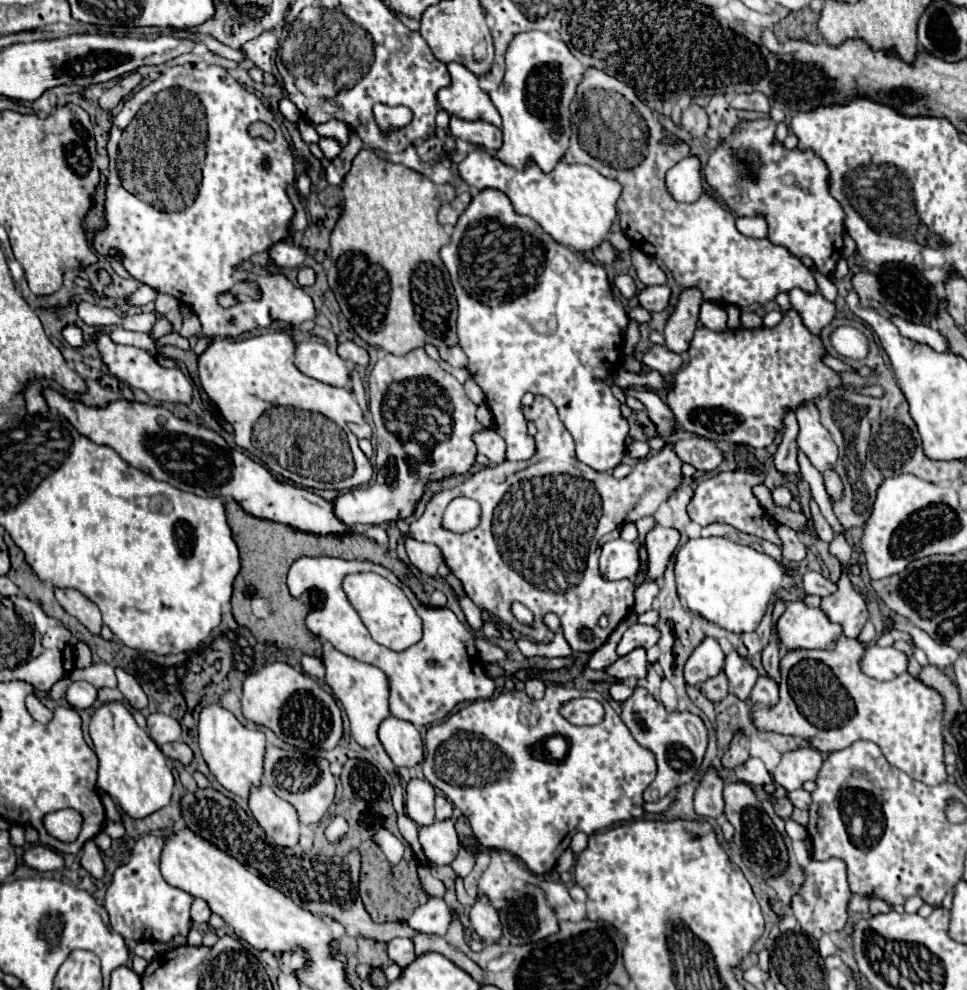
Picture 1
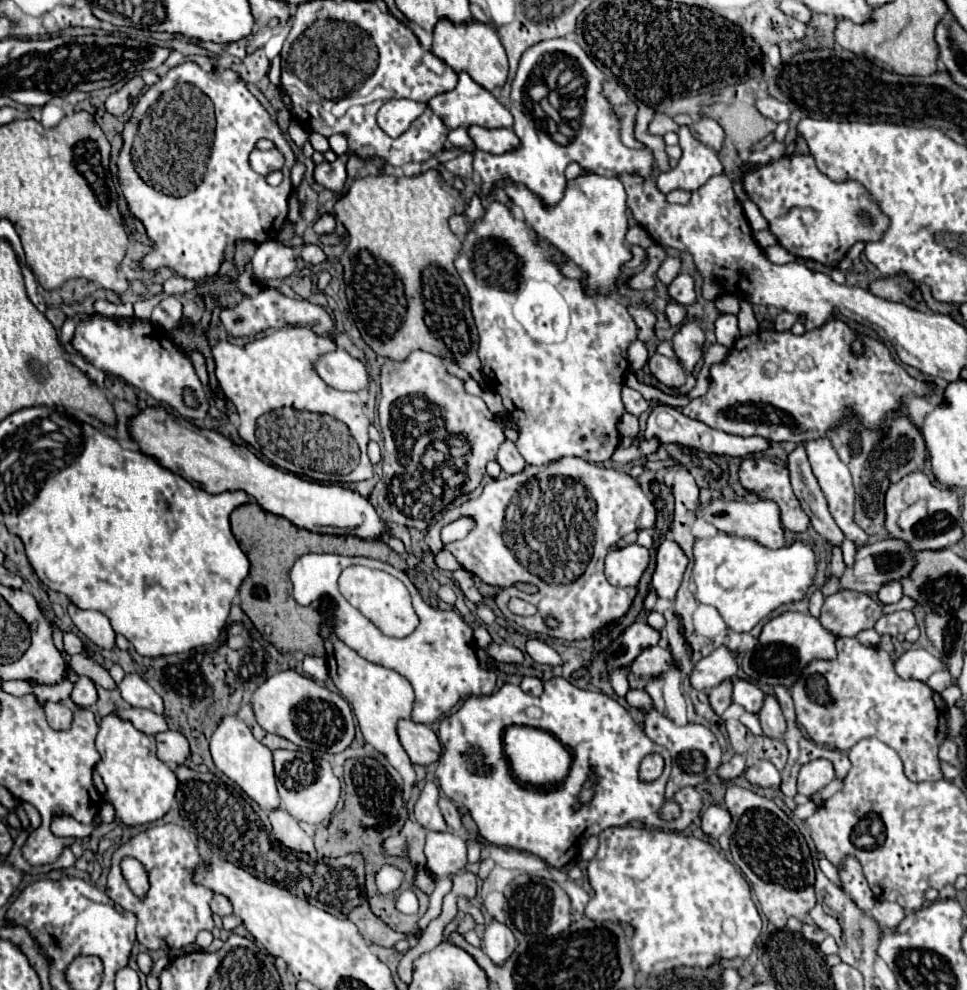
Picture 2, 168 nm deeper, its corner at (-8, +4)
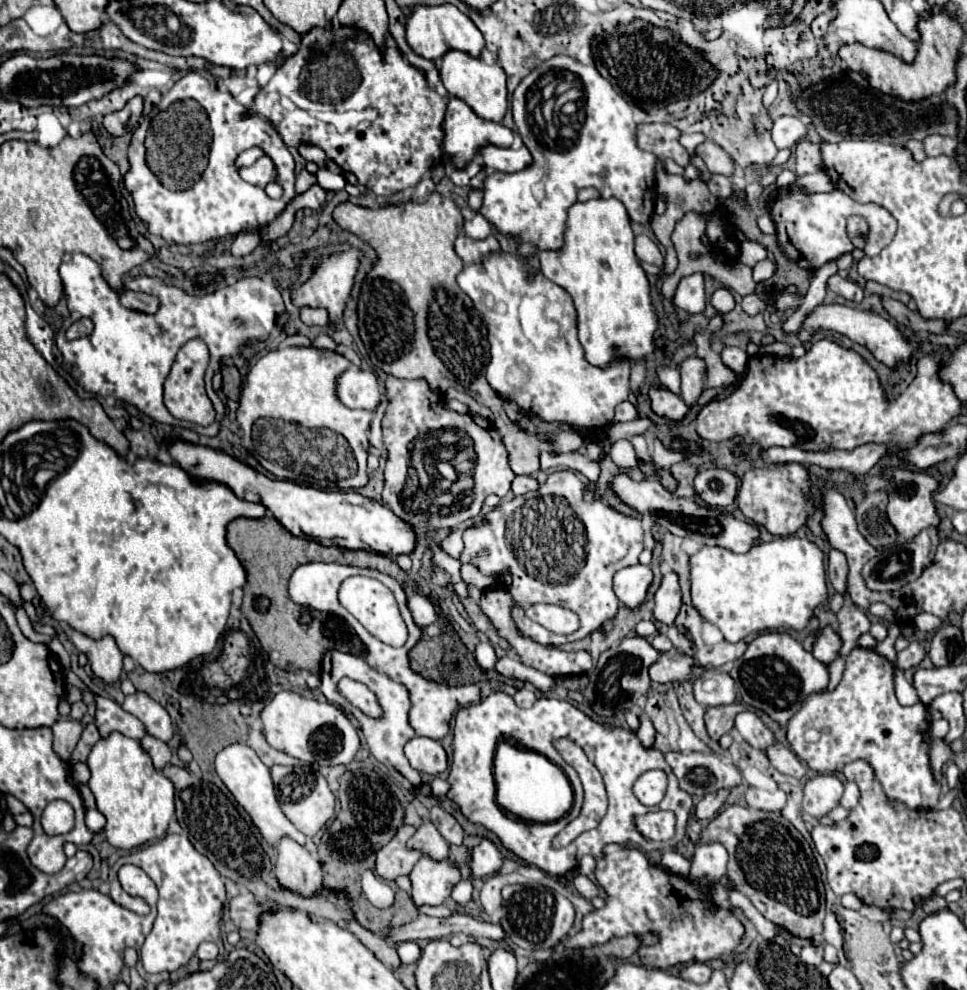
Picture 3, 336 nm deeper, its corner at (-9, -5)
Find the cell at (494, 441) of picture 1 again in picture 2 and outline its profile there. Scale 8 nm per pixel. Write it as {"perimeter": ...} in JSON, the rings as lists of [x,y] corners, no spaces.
{"perimeter":[[[506,440],[502,444],[502,448],[498,450],[498,464],[502,466],[502,472],[508,474],[508,476],[518,474],[518,472],[522,472],[526,468],[524,458],[520,456],[520,452],[516,450],[516,446],[510,440]]]}

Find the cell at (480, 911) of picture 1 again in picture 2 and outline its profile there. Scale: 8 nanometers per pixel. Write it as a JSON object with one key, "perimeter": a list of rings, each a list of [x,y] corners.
{"perimeter":[[[494,920],[490,926],[486,926],[484,938],[482,938],[482,950],[496,966],[502,966],[510,958],[514,948],[516,948],[516,938],[512,936],[506,924],[500,924]]]}

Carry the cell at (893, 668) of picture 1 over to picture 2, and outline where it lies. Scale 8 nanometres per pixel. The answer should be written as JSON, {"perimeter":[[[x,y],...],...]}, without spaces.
{"perimeter":[[[912,648],[912,650],[904,652],[902,656],[898,656],[898,660],[894,664],[894,670],[904,680],[914,678],[914,680],[926,682],[934,672],[944,670],[944,664],[934,654],[930,654],[922,648]]]}

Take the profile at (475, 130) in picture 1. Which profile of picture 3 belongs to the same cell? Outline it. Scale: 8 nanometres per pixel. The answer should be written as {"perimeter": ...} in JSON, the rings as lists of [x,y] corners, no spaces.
{"perimeter":[[[485,145],[485,147],[481,147],[481,157],[489,169],[497,169],[503,173],[521,171],[531,163],[531,153],[525,145],[519,149]]]}

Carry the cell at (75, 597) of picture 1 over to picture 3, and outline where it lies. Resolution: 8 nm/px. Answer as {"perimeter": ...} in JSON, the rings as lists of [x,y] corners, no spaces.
{"perimeter":[[[73,629],[71,633],[73,645],[89,657],[93,673],[105,683],[115,683],[123,673],[123,653],[119,651],[115,639],[105,635],[101,639],[91,639],[85,633]]]}

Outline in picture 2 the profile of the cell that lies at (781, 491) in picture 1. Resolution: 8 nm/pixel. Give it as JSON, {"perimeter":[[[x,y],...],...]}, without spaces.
{"perimeter":[[[712,500],[708,506],[700,508],[698,512],[708,524],[716,526],[718,532],[724,532],[730,536],[740,536],[740,538],[750,538],[766,548],[782,548],[782,544],[786,544],[784,534],[782,534],[784,528],[778,520],[778,506],[774,502],[768,502],[768,500],[758,500],[758,502]]]}

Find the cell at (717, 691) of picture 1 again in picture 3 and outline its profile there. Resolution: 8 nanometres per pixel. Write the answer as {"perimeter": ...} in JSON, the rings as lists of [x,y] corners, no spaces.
{"perimeter":[[[741,703],[709,707],[705,711],[705,725],[707,725],[707,733],[711,735],[711,739],[719,739],[727,731],[731,731],[733,729],[733,719],[739,711],[743,711]]]}

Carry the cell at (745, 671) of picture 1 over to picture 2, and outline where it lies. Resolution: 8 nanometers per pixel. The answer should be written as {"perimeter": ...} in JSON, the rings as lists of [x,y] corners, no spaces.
{"perimeter":[[[734,680],[734,696],[732,702],[742,706],[746,712],[758,714],[764,704],[764,694],[758,686],[750,684],[748,680]]]}

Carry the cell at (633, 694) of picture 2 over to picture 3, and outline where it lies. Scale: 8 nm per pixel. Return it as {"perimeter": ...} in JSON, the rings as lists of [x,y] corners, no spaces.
{"perimeter":[[[645,713],[639,715],[639,721],[641,721],[641,725],[639,725],[639,729],[637,729],[637,737],[641,739],[641,743],[643,743],[645,747],[651,747],[651,745],[653,745],[653,739],[655,739],[655,727],[653,727],[651,719],[649,719]]]}

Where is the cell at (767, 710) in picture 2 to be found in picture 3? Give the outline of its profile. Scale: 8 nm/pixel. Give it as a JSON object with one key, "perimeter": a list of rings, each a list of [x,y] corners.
{"perimeter":[[[775,741],[775,745],[767,747],[767,757],[773,763],[773,767],[785,775],[791,775],[797,779],[801,779],[805,775],[805,769],[803,769],[801,761],[797,759],[797,755],[789,747],[781,745],[779,741]]]}

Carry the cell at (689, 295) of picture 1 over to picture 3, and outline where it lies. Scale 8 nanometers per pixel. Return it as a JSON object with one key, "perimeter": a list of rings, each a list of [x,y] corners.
{"perimeter":[[[687,357],[679,365],[681,371],[681,397],[687,405],[693,405],[705,389],[705,361],[699,357]]]}

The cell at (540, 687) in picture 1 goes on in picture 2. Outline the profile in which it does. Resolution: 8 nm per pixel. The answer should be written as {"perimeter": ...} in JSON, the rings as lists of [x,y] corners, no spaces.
{"perimeter":[[[528,676],[528,678],[522,680],[520,688],[522,688],[526,694],[540,696],[540,694],[542,694],[542,680],[540,680],[540,678],[534,678],[534,676]]]}

